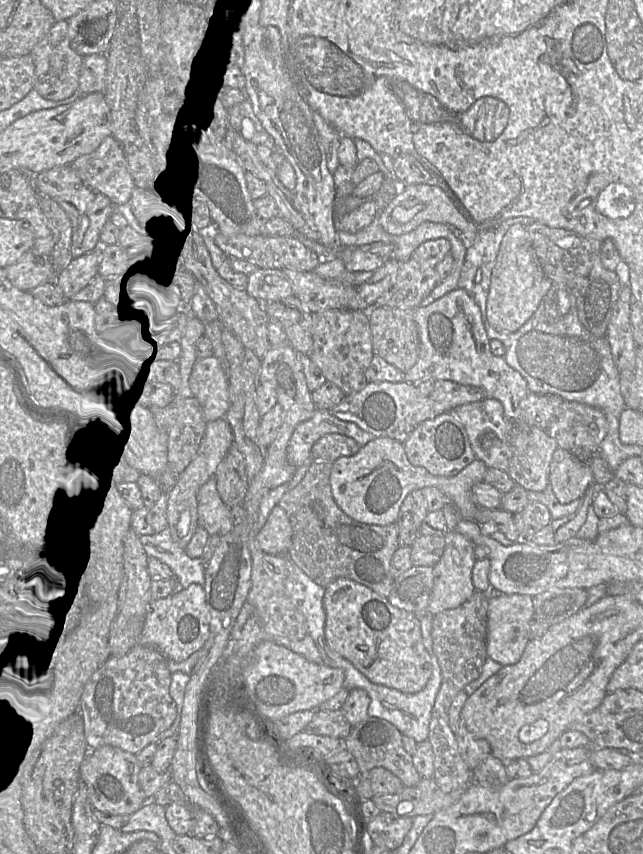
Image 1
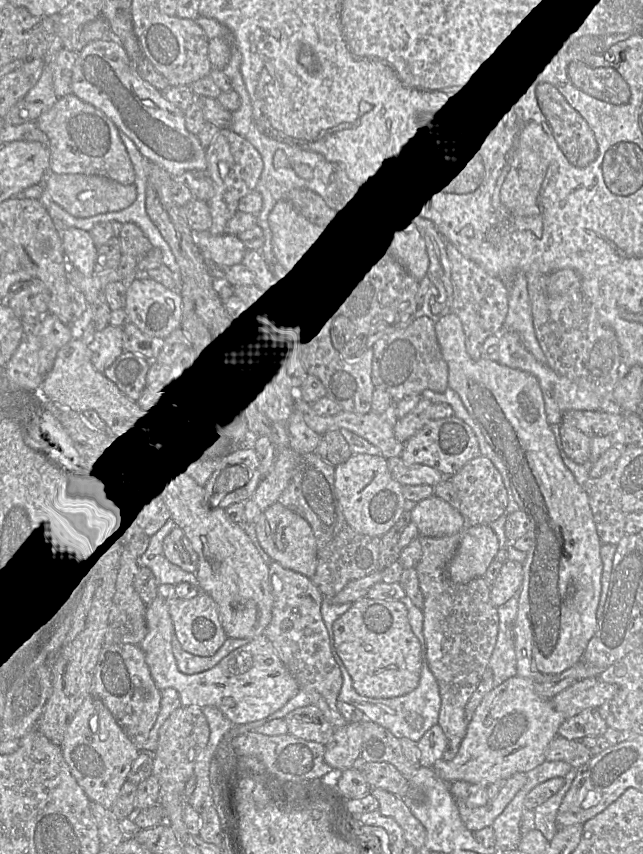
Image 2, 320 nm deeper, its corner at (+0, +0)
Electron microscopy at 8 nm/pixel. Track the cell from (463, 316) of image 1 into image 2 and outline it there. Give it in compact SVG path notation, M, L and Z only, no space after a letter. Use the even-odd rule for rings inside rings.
M456 314L437 321L435 331L443 358L448 364L448 387L458 393L469 414L481 428L487 443L504 463L515 501L530 520L529 530L533 532L533 541L522 564L523 582L513 625L514 649L517 675L535 683L544 683L581 660L598 627L596 612L601 596L602 542L597 533L589 497L563 462L555 434L547 421L538 379L529 372L493 360L473 360L467 352L464 328Z

